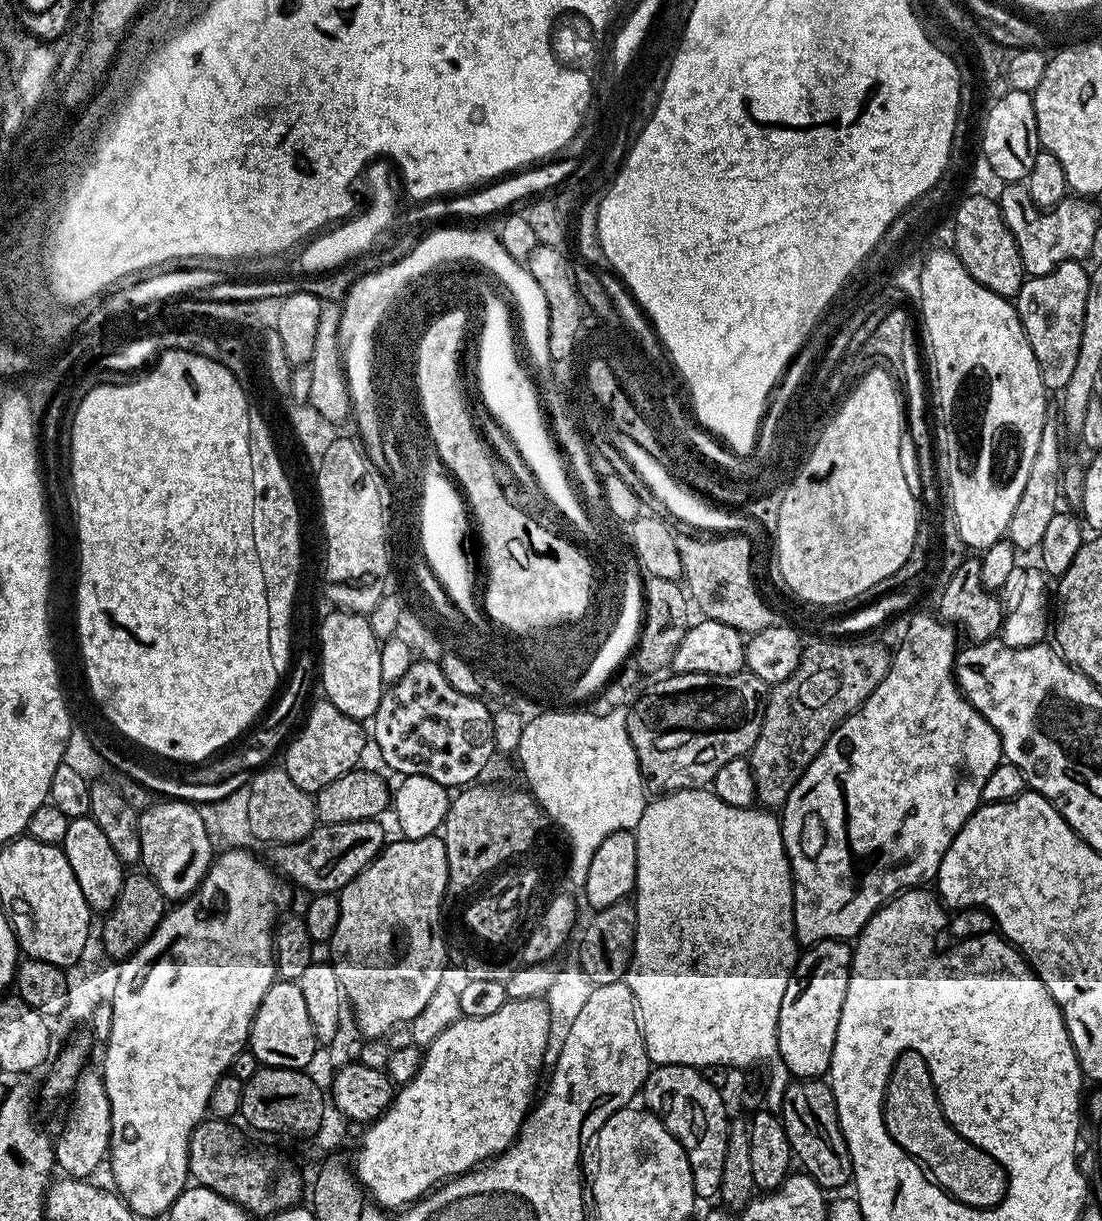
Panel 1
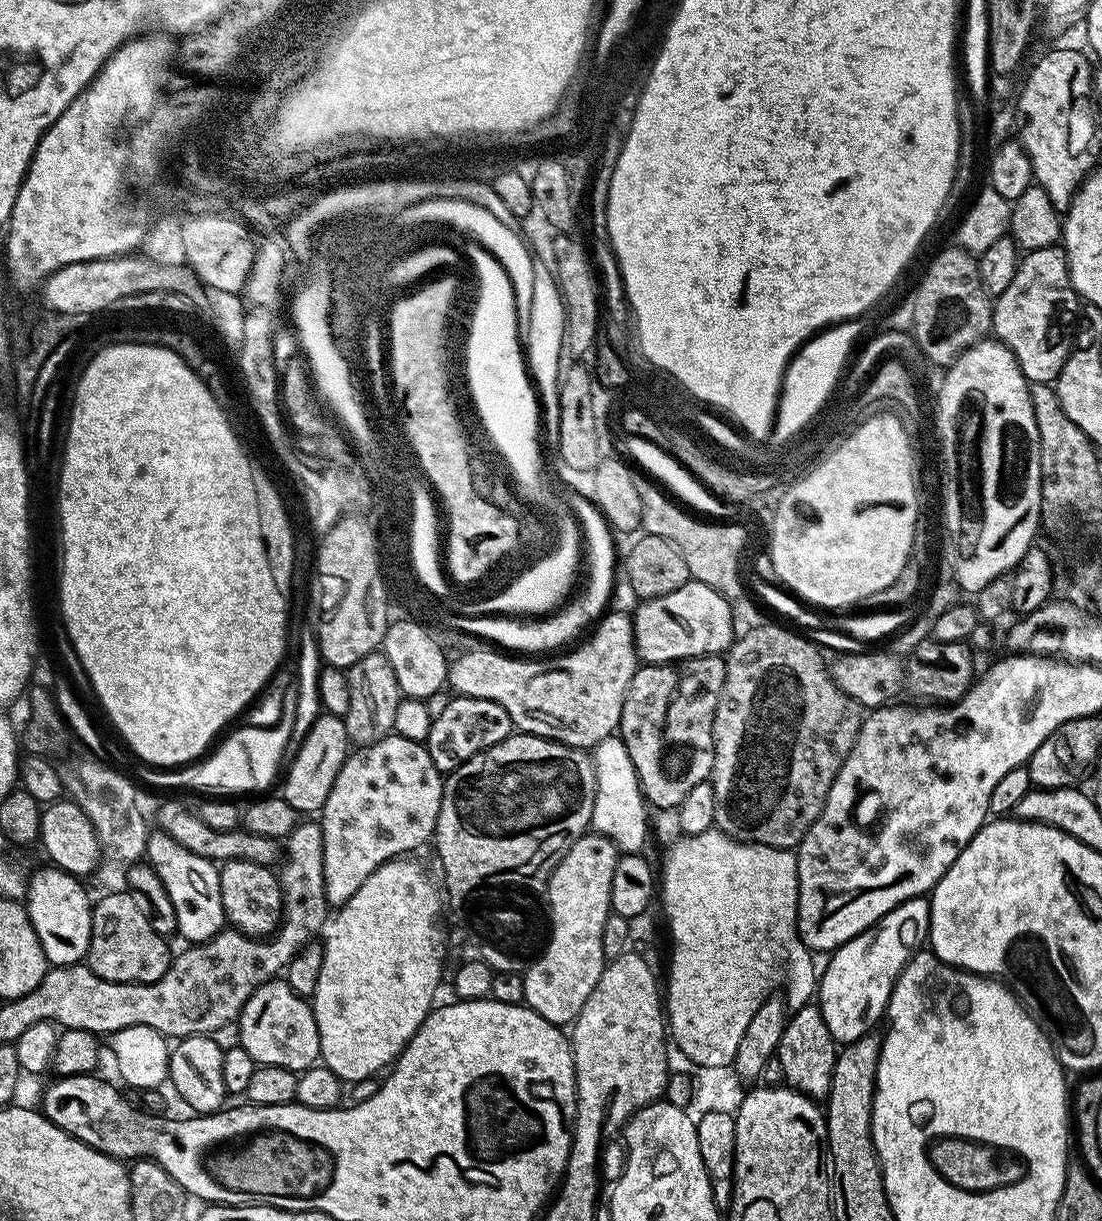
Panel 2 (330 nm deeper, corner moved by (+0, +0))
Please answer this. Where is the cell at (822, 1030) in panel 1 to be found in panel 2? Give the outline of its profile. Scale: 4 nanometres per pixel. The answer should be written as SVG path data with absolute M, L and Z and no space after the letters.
M917 898L904 900L894 910L890 910L876 924L866 931L859 932L852 940L835 949L827 957L828 965L823 965L818 976L818 1007L826 1024L826 1030L832 1035L837 1045L852 1044L858 1038L869 1035L876 1023L881 1023L888 1008L888 1000L892 996L892 987L896 984L900 972L908 964L917 947L916 939L922 936L922 926L927 925L930 904L927 899Z

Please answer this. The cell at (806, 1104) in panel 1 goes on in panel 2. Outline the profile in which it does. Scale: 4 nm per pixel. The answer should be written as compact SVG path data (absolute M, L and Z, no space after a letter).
M819 1007L797 1008L787 1017L775 1058L781 1062L783 1083L813 1102L827 1101L838 1055L838 1045L826 1030Z

